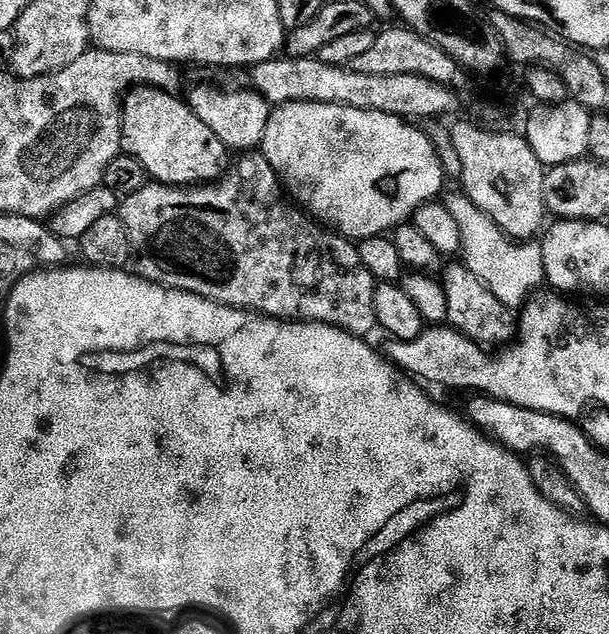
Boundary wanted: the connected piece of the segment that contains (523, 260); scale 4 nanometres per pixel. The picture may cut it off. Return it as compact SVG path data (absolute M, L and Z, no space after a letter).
M463 191L449 192L446 206L454 215L461 231L462 256L468 260L467 270L484 281L488 289L498 297L507 308L513 311L523 310L530 298L544 285L544 247L539 240L513 240L496 225Z

